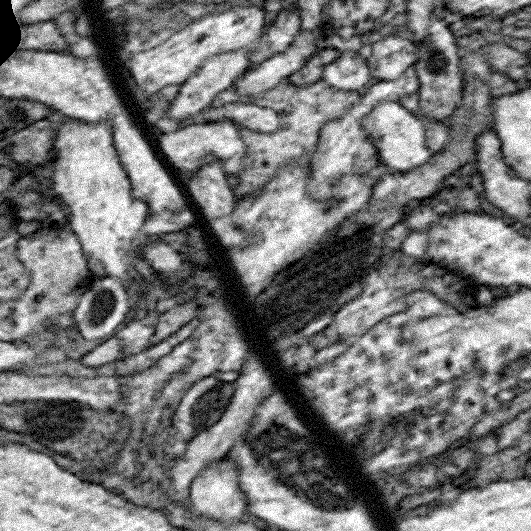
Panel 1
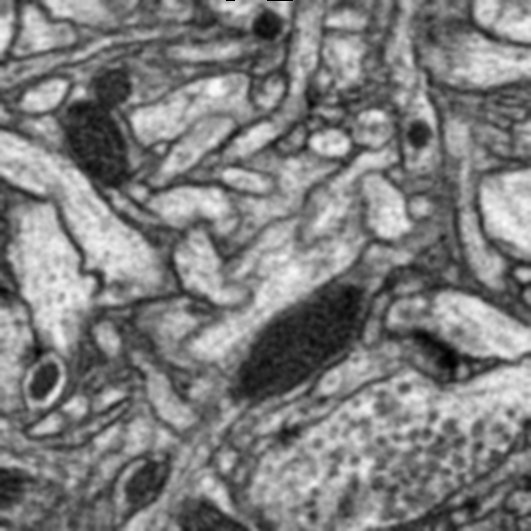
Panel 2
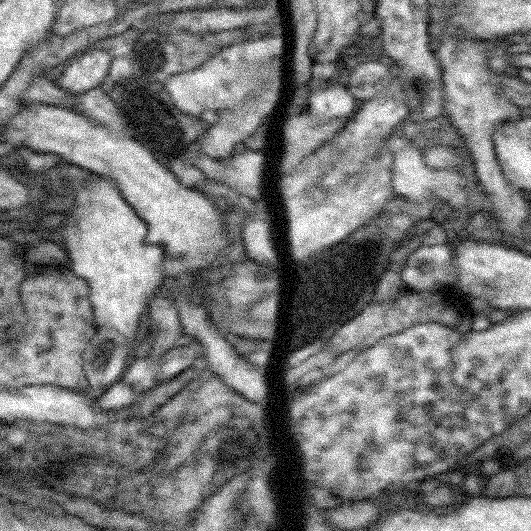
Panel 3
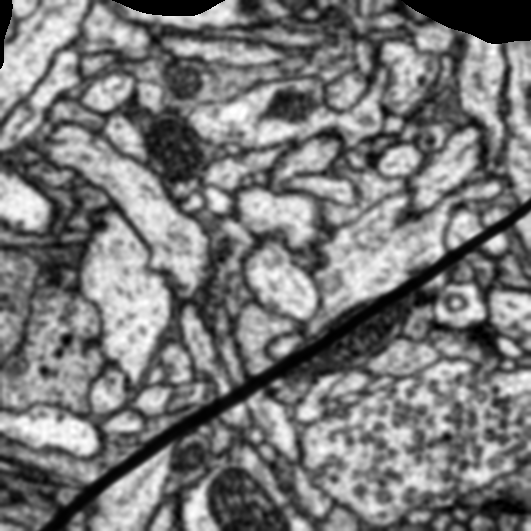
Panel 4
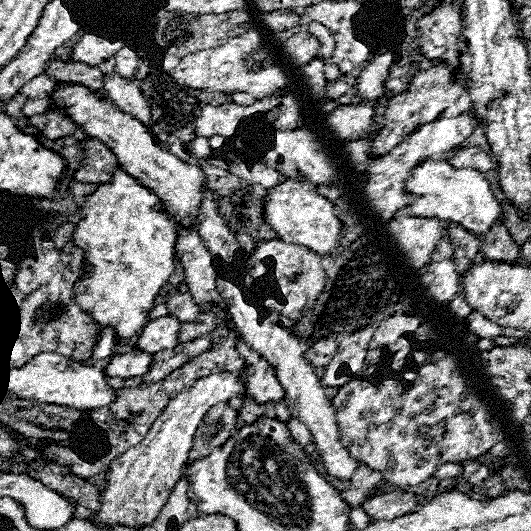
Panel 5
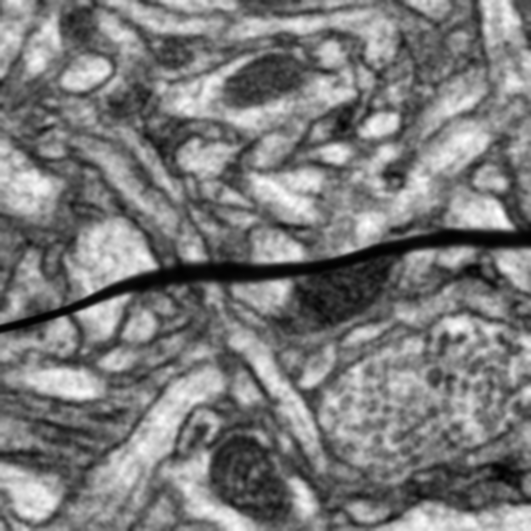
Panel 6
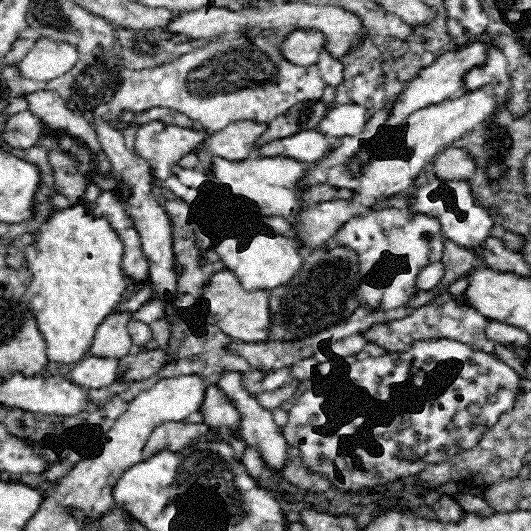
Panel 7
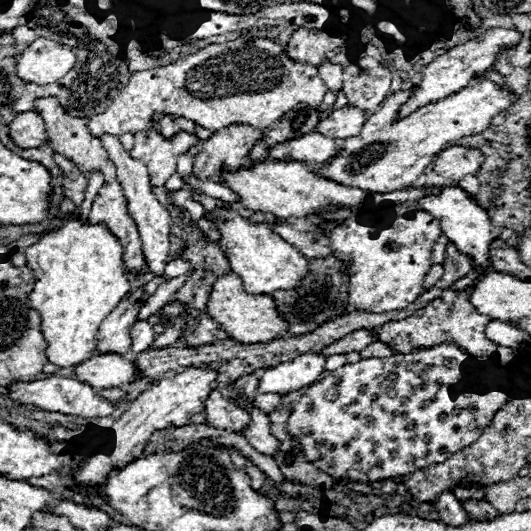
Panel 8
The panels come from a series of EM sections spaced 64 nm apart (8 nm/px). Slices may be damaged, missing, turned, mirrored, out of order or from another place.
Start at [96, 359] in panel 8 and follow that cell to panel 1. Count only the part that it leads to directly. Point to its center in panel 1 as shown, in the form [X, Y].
[106, 354]

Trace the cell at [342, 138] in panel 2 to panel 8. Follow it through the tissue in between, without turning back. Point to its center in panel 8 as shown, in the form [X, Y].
[346, 122]

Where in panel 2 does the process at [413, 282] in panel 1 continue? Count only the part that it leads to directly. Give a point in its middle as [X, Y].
[365, 364]

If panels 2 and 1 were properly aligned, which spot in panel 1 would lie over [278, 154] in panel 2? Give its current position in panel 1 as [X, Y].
[292, 89]

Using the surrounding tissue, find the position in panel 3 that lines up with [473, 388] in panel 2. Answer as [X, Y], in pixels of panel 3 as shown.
[493, 336]

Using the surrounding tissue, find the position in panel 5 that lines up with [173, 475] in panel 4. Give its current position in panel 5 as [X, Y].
[194, 445]

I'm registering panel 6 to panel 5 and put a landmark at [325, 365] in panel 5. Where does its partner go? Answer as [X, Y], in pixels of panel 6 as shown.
[299, 368]

